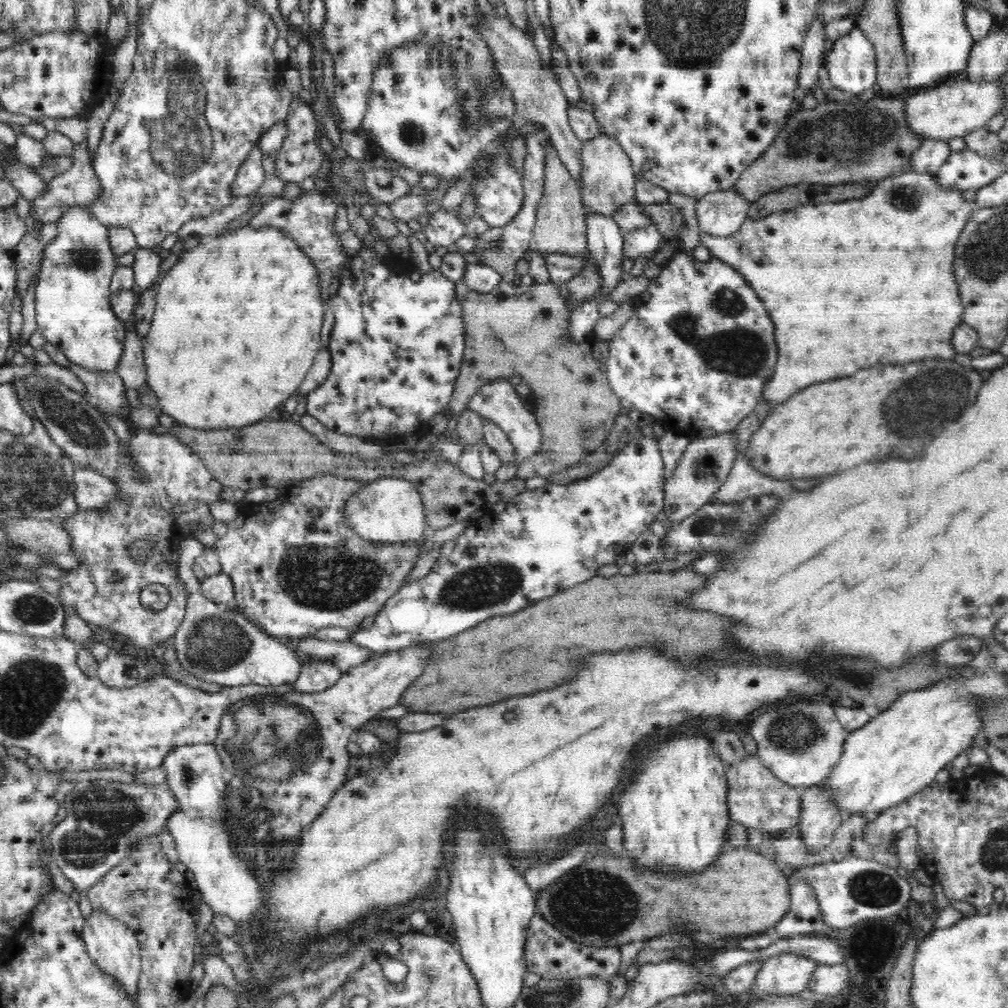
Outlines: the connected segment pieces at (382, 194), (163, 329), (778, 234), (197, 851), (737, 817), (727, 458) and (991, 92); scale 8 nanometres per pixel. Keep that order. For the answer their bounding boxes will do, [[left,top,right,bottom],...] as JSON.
[[365,168,410,204],[143,223,326,431],[695,171,978,406],[166,810,262,924],[726,754,806,832],[665,433,738,523],[906,76,1005,141]]

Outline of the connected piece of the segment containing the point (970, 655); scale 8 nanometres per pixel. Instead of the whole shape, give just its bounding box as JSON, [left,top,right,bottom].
[934,635,986,665]

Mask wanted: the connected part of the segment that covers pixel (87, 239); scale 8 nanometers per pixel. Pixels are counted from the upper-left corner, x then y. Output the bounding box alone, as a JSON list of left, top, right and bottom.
[35,205,129,372]

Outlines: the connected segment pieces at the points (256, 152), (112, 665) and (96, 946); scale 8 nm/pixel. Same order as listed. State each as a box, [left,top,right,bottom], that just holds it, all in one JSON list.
[[231,144,266,196],[96,651,150,689],[82,909,141,998]]

